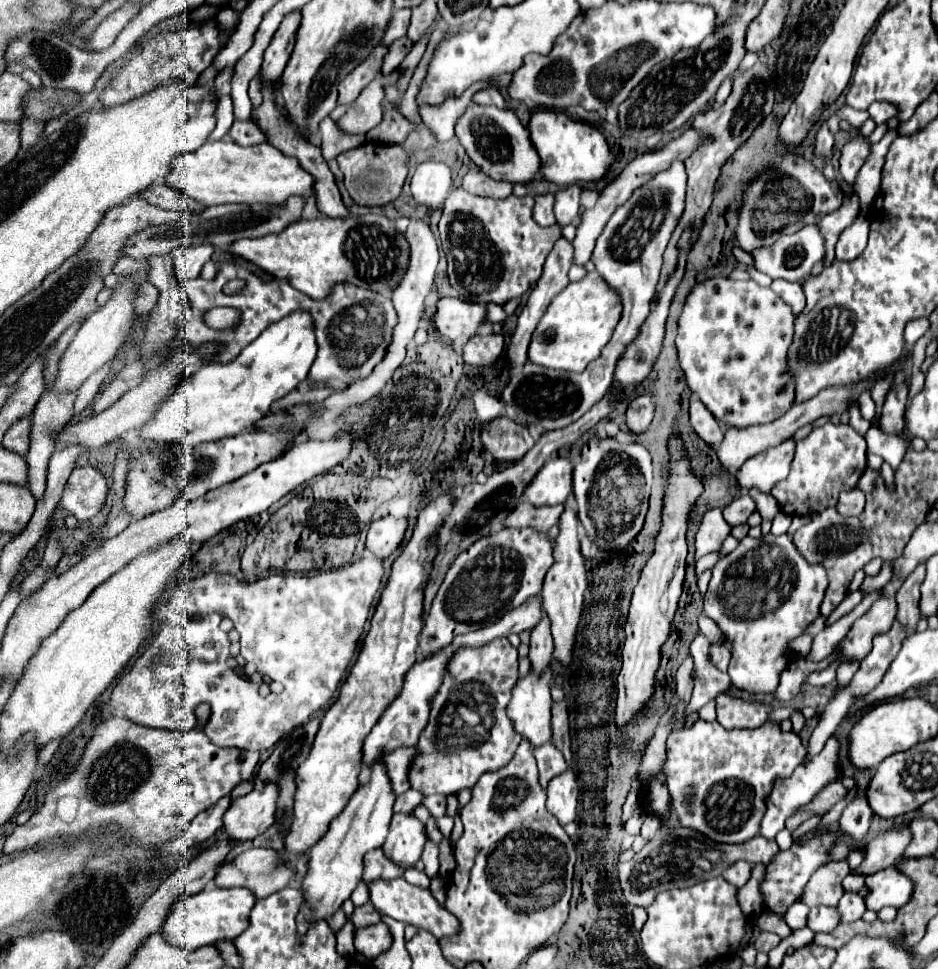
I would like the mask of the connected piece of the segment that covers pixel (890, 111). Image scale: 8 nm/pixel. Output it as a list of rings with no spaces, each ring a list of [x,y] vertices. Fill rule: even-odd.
[[[874,102],[874,104],[870,104],[868,112],[876,124],[886,124],[890,118],[898,116],[898,108],[890,102]]]

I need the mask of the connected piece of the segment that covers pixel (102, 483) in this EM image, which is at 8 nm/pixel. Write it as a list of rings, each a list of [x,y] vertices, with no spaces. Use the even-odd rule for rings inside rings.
[[[76,466],[68,478],[60,504],[64,510],[74,514],[78,522],[86,522],[100,512],[106,492],[106,478],[96,468]]]

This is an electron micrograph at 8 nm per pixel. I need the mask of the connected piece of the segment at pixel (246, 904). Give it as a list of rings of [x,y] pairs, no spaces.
[[[212,888],[192,896],[180,896],[170,906],[160,934],[166,938],[166,942],[184,946],[186,950],[196,950],[200,946],[214,944],[216,940],[232,940],[236,938],[236,934],[244,932],[244,926],[248,926],[248,914],[254,902],[256,898],[246,888]]]

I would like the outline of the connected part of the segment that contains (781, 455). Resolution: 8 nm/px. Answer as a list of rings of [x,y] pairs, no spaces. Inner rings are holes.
[[[794,438],[784,440],[782,444],[764,450],[744,462],[744,466],[738,470],[738,484],[742,490],[748,490],[756,486],[760,492],[770,492],[770,488],[784,480],[790,472],[790,462],[794,458],[796,442]]]

